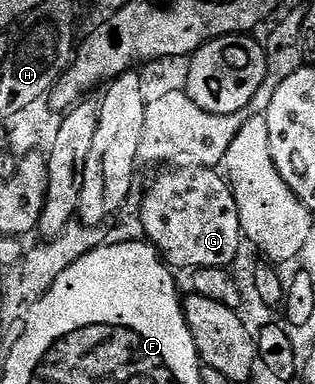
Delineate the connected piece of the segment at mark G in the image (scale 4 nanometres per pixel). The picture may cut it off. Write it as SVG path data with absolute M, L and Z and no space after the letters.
M190 167L189 176L165 172L141 200L141 228L144 239L157 249L170 269L226 268L241 252L243 233L239 206L228 179L220 171Z

